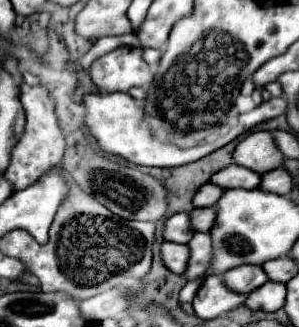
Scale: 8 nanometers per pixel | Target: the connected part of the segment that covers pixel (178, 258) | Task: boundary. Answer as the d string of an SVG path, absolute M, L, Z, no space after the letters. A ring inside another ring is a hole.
M163 243L163 245L161 245L161 257L163 257L165 265L167 265L173 273L183 275L183 273L187 271L187 257L189 257L187 245Z

